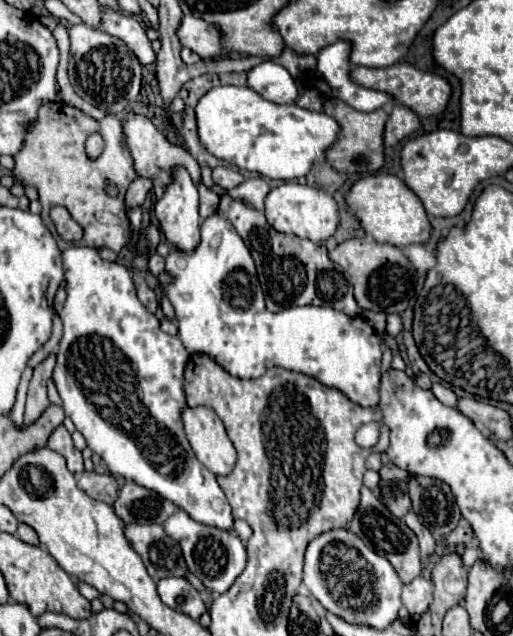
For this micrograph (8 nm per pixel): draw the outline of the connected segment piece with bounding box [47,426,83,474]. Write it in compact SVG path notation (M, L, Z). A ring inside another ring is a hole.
M65 426L53 430L53 436L49 436L49 444L47 444L47 446L49 446L51 450L59 452L59 454L67 460L67 468L69 468L73 474L83 472L83 458L81 458L81 452L73 446L71 434L67 432Z

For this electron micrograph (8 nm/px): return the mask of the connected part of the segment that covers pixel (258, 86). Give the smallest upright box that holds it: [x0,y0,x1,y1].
[247,60,299,104]

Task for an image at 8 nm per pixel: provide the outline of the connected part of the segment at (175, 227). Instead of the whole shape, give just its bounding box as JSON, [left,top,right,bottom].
[155,168,201,252]

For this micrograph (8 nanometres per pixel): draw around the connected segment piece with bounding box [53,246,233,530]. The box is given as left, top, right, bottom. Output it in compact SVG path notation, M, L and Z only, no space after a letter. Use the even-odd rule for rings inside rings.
M87 246L67 248L61 258L67 280L67 300L59 312L63 320L63 338L53 370L53 382L63 400L65 414L83 434L91 452L103 458L113 476L123 476L149 490L155 490L197 522L229 530L233 526L231 506L227 504L215 474L197 460L183 432L183 368L189 360L189 354L181 340L165 334L159 328L157 316L147 312L147 308L139 302L131 272L125 266L103 260L95 248Z

